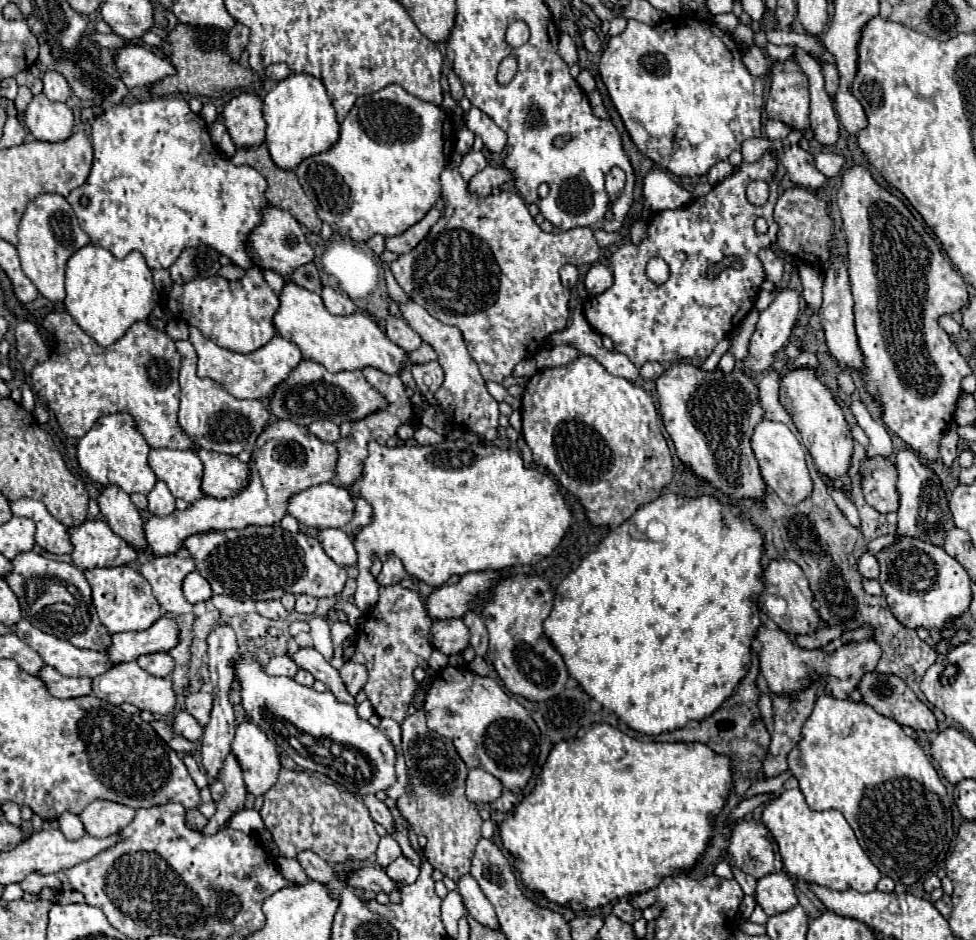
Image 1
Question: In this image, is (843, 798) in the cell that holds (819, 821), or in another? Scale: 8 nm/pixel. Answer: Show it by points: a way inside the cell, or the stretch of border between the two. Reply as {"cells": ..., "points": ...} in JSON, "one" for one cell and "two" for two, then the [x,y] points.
{"cells":"two","points":[[799,787],[811,810],[816,810],[817,812],[830,809],[839,810],[845,816],[845,820],[853,829],[861,848],[866,853]]}

